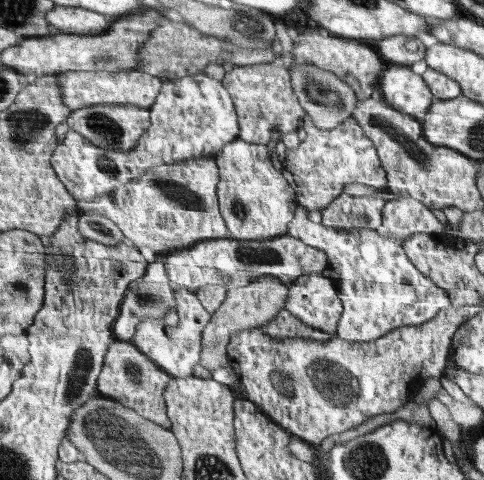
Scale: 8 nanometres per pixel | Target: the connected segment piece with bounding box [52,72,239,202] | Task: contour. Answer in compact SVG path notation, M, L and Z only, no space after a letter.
M205 72L182 79L164 80L159 98L149 111L151 126L131 151L99 148L73 129L67 133L65 140L60 141L52 163L59 180L66 184L67 190L77 200L91 202L142 177L153 167L188 159L215 158L223 147L239 138L237 112L229 91L225 90L221 80L215 80Z

